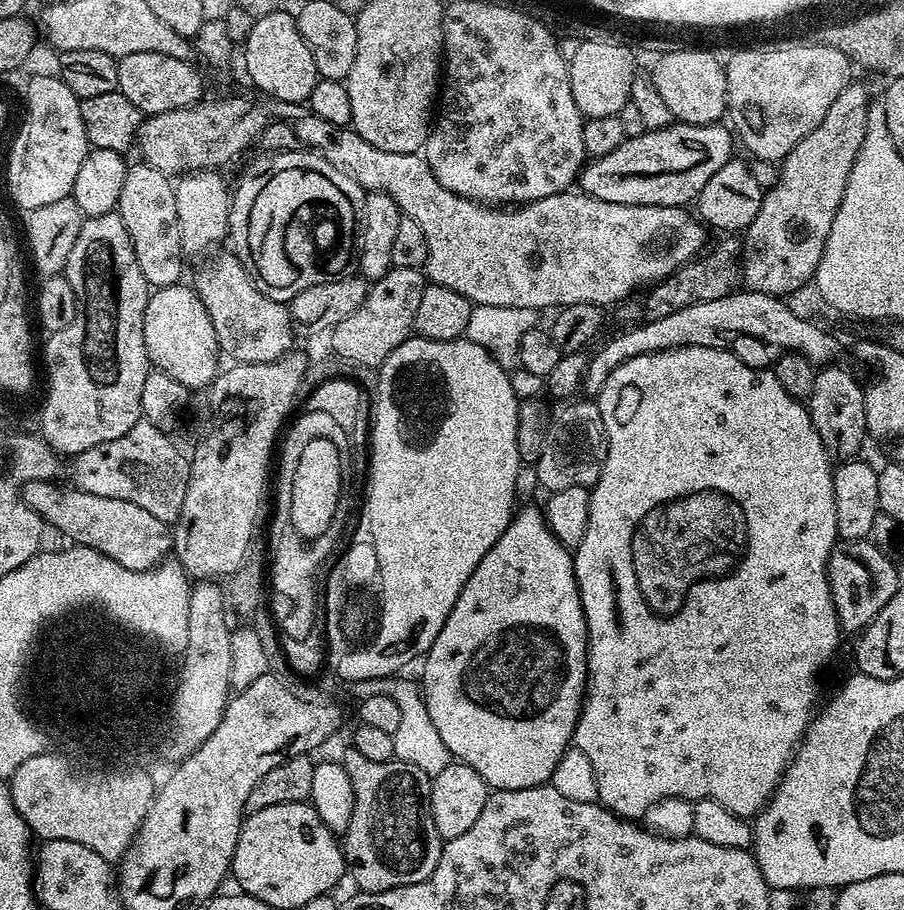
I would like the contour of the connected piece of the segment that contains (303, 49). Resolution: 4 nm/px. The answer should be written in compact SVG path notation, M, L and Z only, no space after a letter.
M269 10L257 15L242 49L244 68L248 71L249 78L268 95L268 98L291 104L307 101L318 77L310 46L304 41L296 25L295 15L291 11L288 13Z

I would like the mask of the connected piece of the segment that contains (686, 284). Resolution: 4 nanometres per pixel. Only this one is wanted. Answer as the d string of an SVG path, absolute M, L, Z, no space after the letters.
M726 238L712 253L709 251L705 256L693 260L684 265L678 271L672 273L663 281L654 284L642 304L640 318L642 322L654 322L674 314L683 307L696 305L698 302L712 301L714 298L727 296L735 287L735 280L739 279L738 253L739 245L735 239Z

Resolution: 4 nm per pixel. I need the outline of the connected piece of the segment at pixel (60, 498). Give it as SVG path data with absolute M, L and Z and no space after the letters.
M28 480L25 483L25 488L22 488L23 498L51 527L53 524L58 531L65 532L72 539L72 542L77 545L92 547L94 550L108 555L110 558L117 560L122 566L134 571L155 569L173 551L172 532L169 525L159 521L158 518L154 518L153 514L150 514L148 510L142 510L134 502L126 502L120 498L95 497L94 494L77 490L63 492L56 484L58 483L52 480Z

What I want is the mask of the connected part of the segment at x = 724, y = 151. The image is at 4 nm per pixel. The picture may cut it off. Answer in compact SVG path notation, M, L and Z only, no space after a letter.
M673 122L669 128L654 128L647 130L641 136L627 137L622 142L622 146L618 146L618 150L614 150L605 156L595 157L591 162L585 163L579 177L578 188L586 196L593 196L594 198L602 198L602 202L618 202L619 204L649 204L650 206L670 206L671 208L678 208L681 206L688 206L699 197L702 186L706 186L706 182L710 182L710 178L714 178L714 174L718 174L718 170L722 170L722 166L726 166L726 162L733 159L734 152L732 152L732 140L734 144L734 136L731 131L724 129L723 123L718 124L682 124Z

